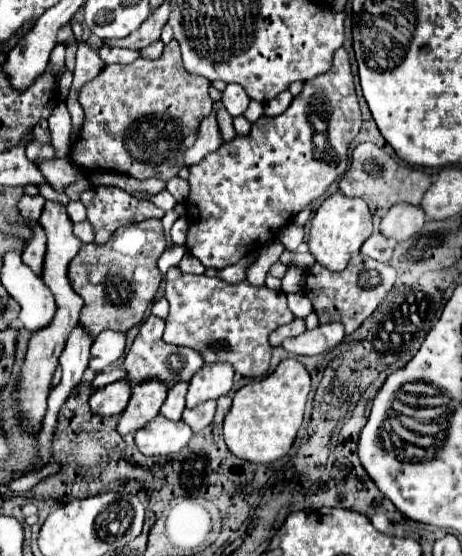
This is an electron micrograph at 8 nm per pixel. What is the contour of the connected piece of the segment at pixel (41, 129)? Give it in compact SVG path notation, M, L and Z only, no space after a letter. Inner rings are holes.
M38 122L34 128L32 128L32 134L34 134L34 140L42 142L42 144L50 144L52 142L52 136L50 136L50 130L48 130L48 122Z

